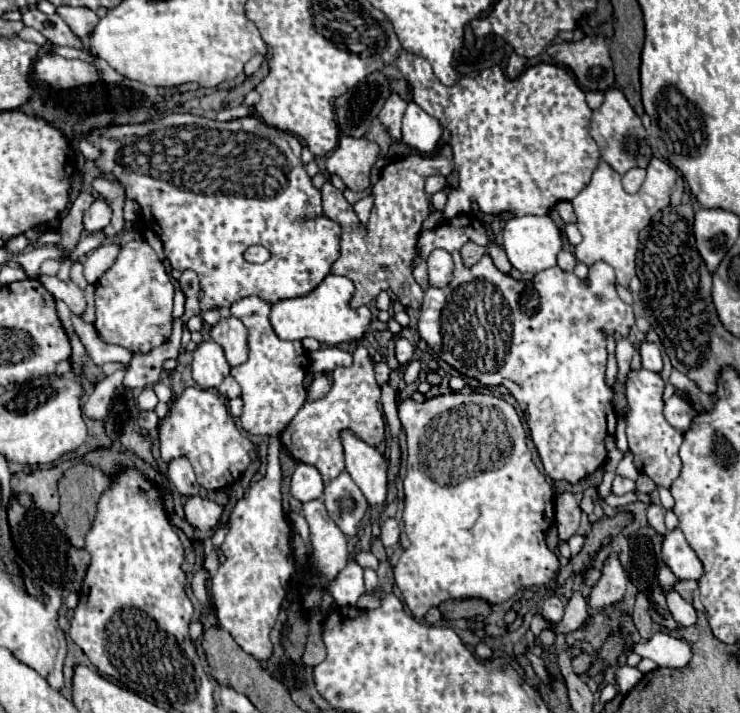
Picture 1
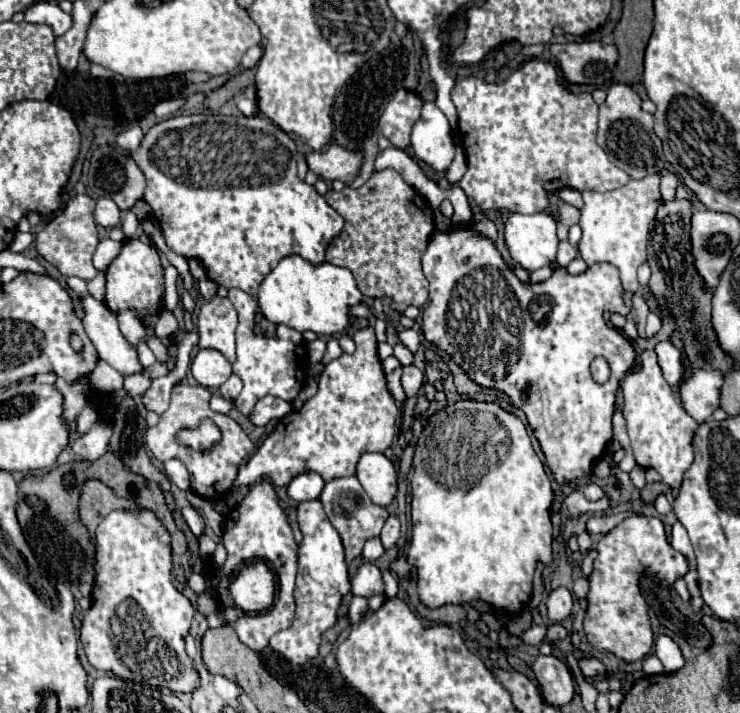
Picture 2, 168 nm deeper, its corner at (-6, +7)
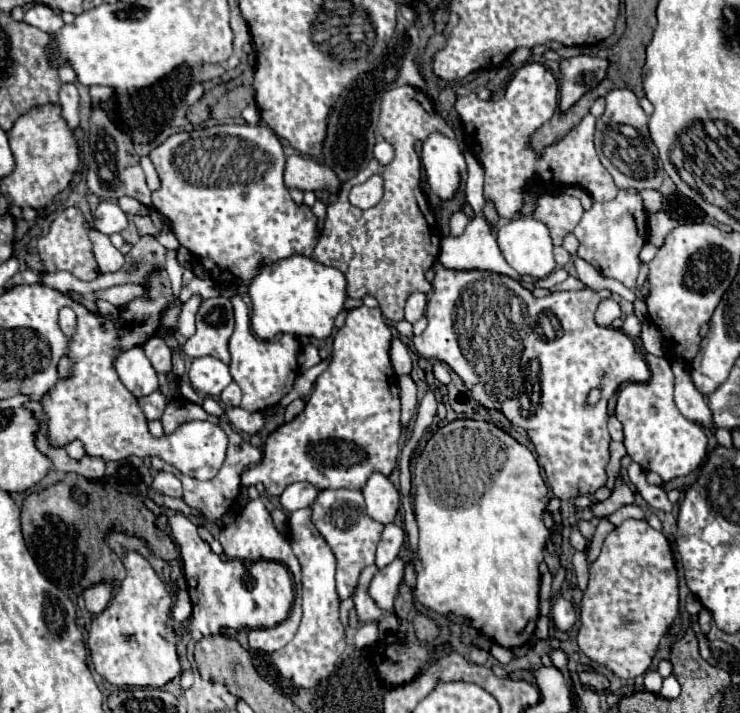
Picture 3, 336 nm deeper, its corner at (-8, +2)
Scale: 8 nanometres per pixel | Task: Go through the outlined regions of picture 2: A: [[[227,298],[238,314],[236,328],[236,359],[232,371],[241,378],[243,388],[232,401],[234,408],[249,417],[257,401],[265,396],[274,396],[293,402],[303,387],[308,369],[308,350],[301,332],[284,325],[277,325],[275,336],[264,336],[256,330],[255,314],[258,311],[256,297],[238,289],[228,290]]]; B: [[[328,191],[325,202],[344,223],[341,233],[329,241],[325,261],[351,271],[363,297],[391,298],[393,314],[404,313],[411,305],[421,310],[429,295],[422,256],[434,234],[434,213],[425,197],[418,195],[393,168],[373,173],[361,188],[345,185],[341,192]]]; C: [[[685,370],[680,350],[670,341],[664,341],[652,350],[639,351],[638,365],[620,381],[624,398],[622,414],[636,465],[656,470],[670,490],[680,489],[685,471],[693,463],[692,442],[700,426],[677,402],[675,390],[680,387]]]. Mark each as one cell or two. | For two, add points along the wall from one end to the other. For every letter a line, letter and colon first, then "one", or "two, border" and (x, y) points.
A: one
B: one
C: two, border (654, 348), (662, 375), (674, 390)

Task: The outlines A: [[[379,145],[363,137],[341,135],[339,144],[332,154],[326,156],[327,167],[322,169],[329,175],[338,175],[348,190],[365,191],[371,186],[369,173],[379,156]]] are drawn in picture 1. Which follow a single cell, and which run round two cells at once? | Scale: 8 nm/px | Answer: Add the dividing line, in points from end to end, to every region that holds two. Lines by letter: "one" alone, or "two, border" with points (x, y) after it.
A: one

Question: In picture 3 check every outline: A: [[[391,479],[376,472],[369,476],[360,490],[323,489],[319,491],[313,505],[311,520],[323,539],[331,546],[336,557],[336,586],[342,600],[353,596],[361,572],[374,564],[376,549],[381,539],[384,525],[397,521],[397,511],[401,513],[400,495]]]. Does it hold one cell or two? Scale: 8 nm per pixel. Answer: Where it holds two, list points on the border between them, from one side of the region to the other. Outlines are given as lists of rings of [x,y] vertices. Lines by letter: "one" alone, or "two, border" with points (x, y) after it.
A: two, border (360, 489), (366, 512), (383, 525)

